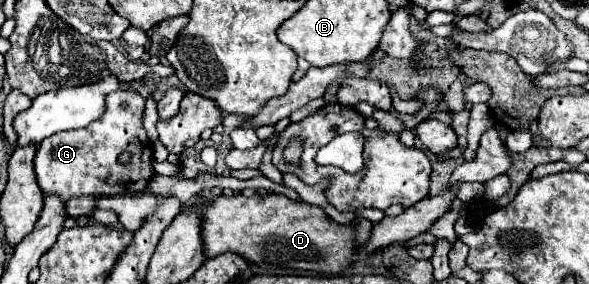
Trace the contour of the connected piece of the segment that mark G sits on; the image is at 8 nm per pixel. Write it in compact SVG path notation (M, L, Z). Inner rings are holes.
M118 90L106 98L106 112L90 122L82 130L58 132L44 138L38 146L34 166L38 184L46 194L60 194L64 202L72 196L116 196L116 194L138 194L146 190L152 178L152 148L142 126L144 98L132 90ZM122 152L130 152L132 158L126 164L118 162Z

